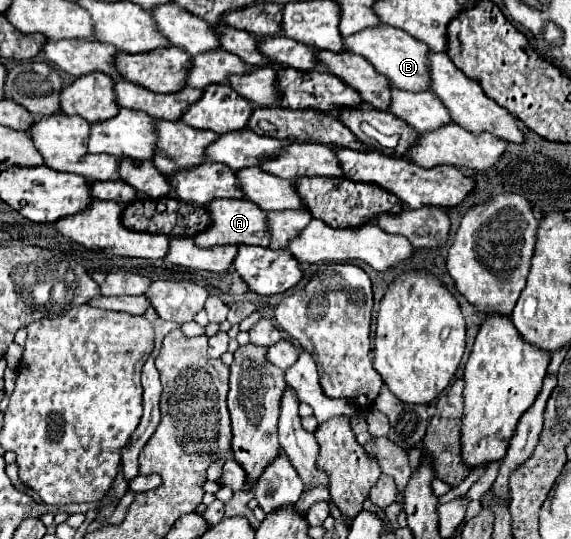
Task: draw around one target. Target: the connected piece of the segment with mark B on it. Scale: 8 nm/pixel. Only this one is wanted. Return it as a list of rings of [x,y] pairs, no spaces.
[[[381,24],[377,28],[363,30],[361,34],[353,34],[353,38],[345,38],[345,48],[365,56],[379,74],[385,74],[391,84],[399,90],[407,92],[425,92],[431,88],[431,78],[429,78],[429,46],[411,34],[391,28],[387,24]]]

